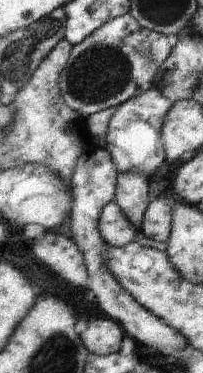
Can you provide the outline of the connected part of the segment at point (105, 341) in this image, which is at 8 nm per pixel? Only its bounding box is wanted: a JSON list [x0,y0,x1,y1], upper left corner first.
[80,318,126,355]

